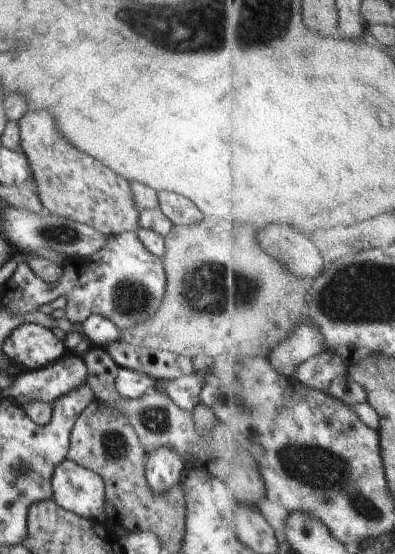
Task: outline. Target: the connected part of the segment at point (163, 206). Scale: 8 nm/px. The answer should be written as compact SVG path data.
M176 192L157 193L159 209L174 225L194 225L205 218L192 200Z

